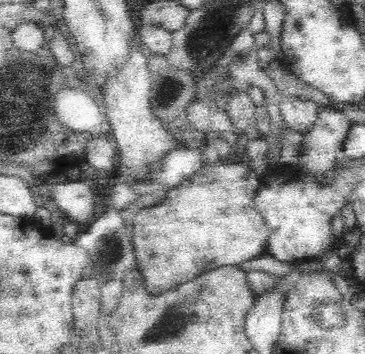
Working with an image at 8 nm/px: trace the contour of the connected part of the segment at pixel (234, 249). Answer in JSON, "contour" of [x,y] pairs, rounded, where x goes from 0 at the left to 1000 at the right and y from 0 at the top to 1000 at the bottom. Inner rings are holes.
{"contour":[[[567,463],[490,514],[490,525],[474,525],[463,542],[452,542],[447,565],[425,582],[375,593],[359,644],[359,684],[370,701],[375,763],[397,791],[403,831],[436,836],[556,768],[589,763],[600,751],[655,751],[671,734],[732,718],[732,678],[742,667],[742,650],[693,582],[699,548],[710,537],[710,508],[715,503],[704,497],[704,486],[677,463]]]}

